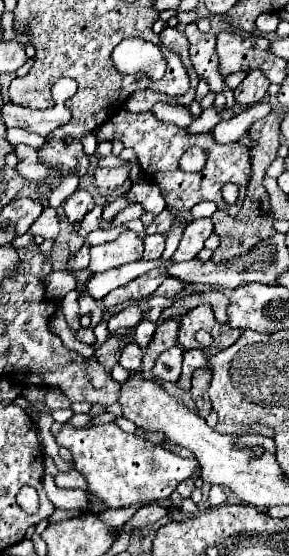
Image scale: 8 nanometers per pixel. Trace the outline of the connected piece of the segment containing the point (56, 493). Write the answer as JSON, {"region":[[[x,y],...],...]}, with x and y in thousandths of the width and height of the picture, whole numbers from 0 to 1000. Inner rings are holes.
{"region":[[[156,854],[149,879],[156,879],[170,901],[197,915],[301,915],[301,908],[308,908],[294,883],[280,883],[280,879],[211,879],[183,869],[176,854]]]}

